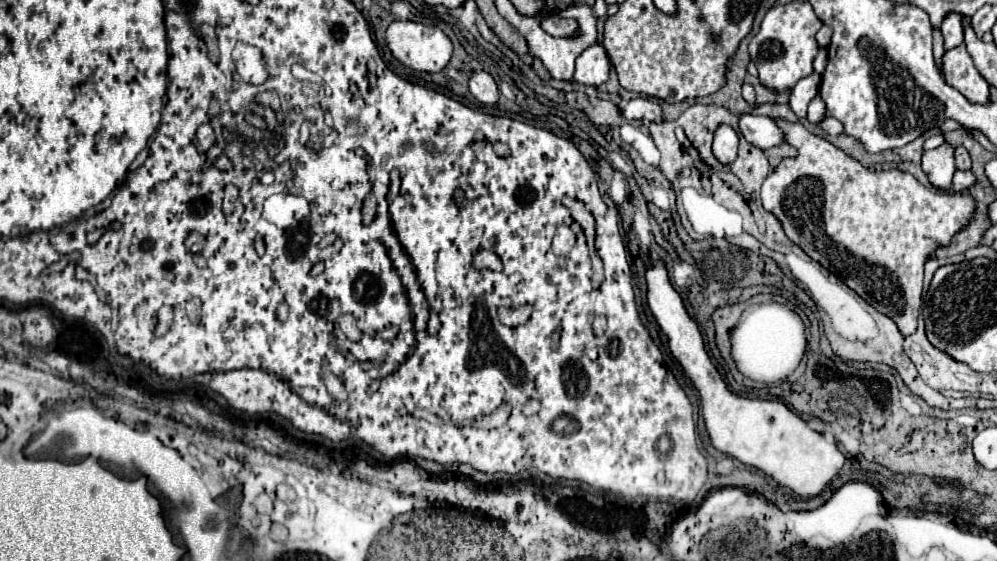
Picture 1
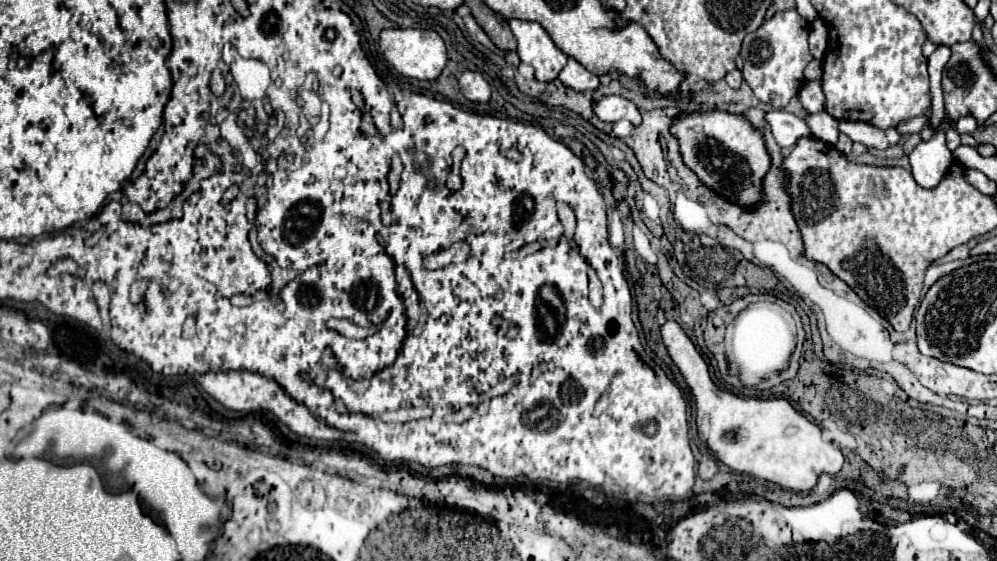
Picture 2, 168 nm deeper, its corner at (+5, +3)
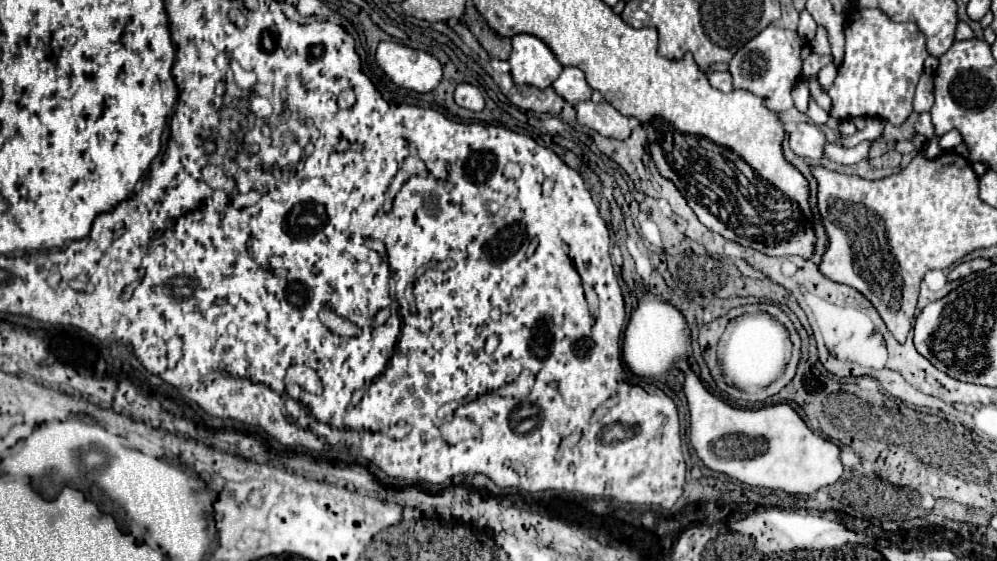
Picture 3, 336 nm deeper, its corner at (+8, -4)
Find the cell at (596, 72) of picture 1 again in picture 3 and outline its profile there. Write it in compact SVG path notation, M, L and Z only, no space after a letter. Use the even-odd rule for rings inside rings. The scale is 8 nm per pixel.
M565 67L561 75L555 79L553 89L557 91L559 97L563 97L567 103L577 105L581 101L591 99L591 87L585 81L585 75L577 67Z

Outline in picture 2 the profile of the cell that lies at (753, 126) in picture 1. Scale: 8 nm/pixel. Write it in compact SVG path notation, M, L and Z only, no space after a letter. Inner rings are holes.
M784 110L766 112L764 120L772 128L774 140L780 146L794 146L800 136L810 136L810 128L806 126L806 122L794 114L784 112Z

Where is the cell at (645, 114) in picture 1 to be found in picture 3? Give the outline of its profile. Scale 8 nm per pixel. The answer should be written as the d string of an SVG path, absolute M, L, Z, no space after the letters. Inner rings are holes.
M583 101L575 105L577 111L577 121L585 127L595 129L603 137L613 137L613 139L627 139L631 135L629 129L629 119L615 111L609 103L593 103L593 101Z

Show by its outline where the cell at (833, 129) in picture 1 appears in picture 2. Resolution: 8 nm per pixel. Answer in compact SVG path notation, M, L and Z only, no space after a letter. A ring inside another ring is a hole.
M840 120L838 122L838 130L842 134L846 134L850 140L854 142L862 142L864 146L874 146L874 148L888 148L888 146L894 146L900 138L900 134L896 130L878 130L870 124L864 124L864 122L850 122L850 120Z

